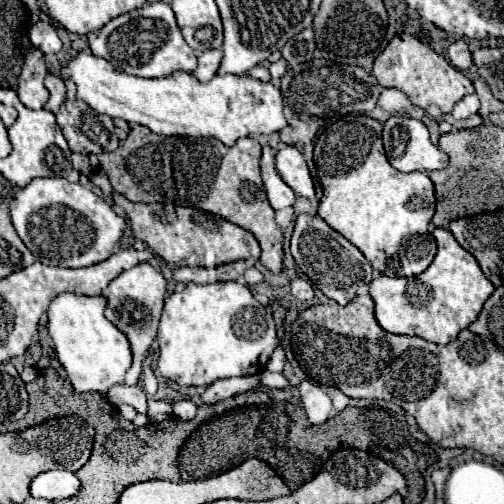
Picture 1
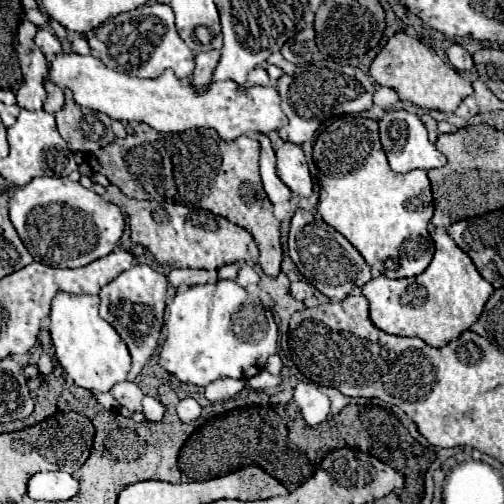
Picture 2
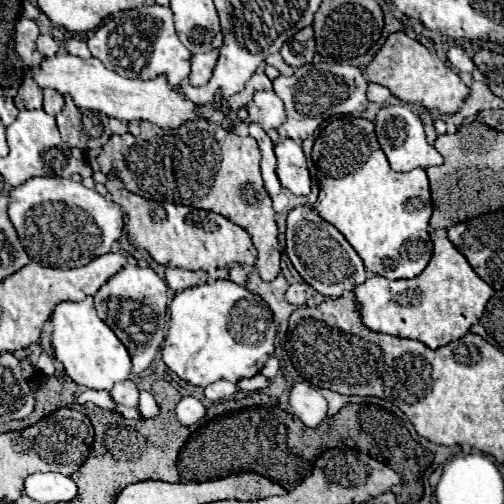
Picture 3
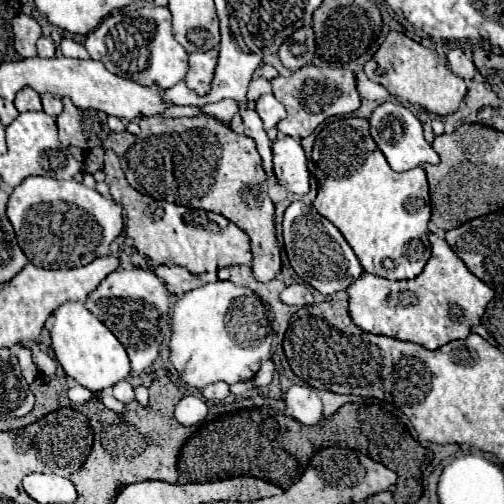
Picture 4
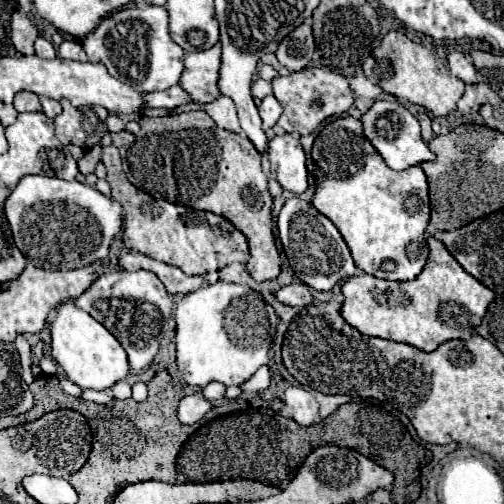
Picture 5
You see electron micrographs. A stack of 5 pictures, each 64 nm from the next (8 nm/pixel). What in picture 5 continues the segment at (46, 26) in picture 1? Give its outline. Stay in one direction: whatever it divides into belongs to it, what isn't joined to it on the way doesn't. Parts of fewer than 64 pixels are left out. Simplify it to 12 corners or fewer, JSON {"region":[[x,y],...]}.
{"region":[[44,36],[36,40],[36,56],[56,58],[52,42]]}

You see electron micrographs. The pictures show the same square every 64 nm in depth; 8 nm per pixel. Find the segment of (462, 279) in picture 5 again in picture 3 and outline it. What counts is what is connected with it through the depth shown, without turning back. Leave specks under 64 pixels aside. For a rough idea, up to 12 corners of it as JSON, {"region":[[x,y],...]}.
{"region":[[446,234],[420,276],[354,288],[370,330],[440,348],[494,288]]}

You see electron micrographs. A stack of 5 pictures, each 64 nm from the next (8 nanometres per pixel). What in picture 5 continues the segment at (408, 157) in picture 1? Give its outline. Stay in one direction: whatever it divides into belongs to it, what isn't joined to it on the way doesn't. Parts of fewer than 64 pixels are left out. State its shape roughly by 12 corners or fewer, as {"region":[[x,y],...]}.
{"region":[[376,102],[364,134],[392,170],[436,160],[400,102]]}

